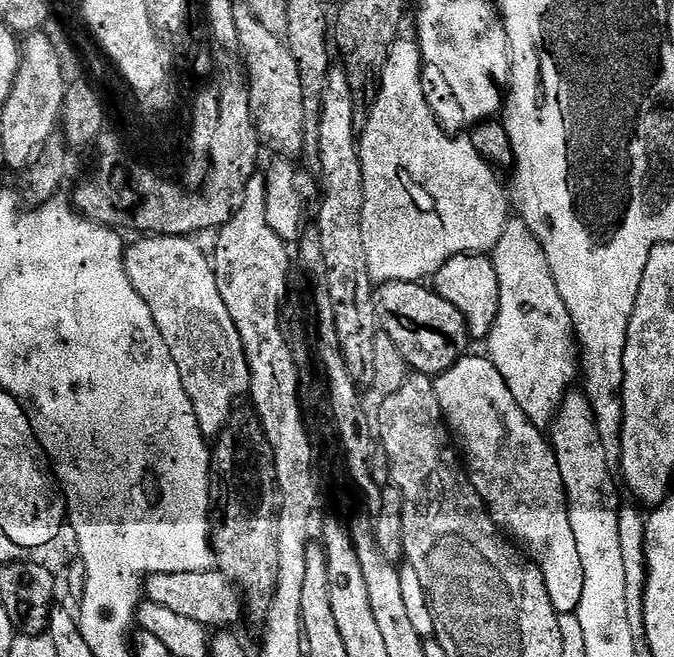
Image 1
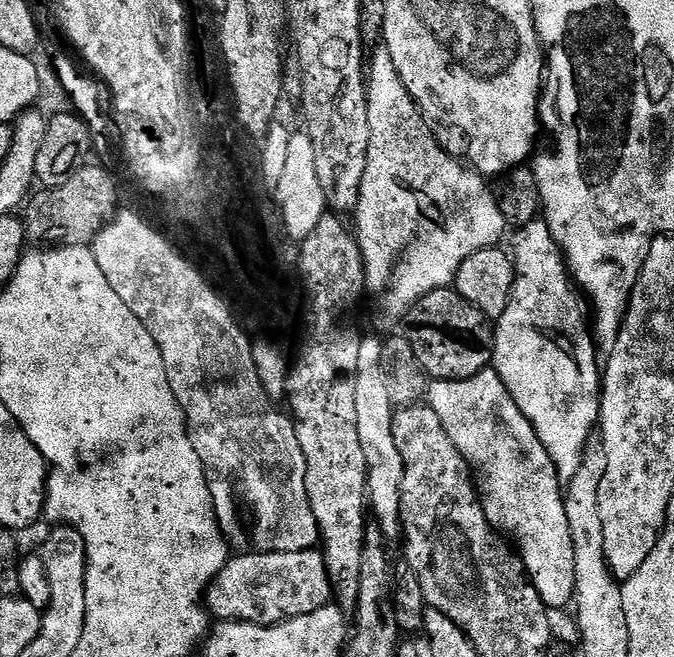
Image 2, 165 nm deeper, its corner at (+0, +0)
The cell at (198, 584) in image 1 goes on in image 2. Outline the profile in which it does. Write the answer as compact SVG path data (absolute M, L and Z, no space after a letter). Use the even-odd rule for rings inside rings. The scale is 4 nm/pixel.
M303 548L297 552L251 551L245 556L233 555L229 558L224 569L208 585L206 611L209 617L217 621L241 620L247 624L280 624L295 616L314 614L314 610L325 608L333 599L323 551L316 548Z

